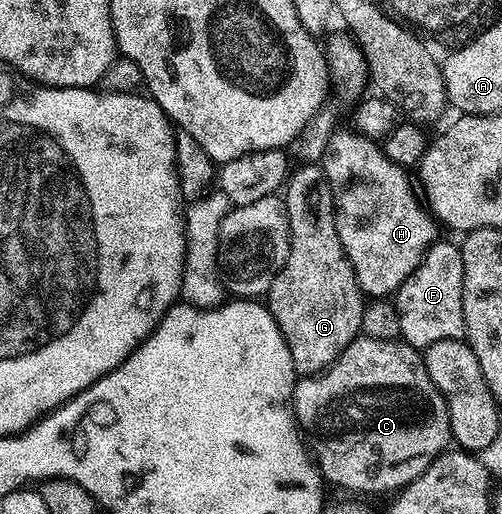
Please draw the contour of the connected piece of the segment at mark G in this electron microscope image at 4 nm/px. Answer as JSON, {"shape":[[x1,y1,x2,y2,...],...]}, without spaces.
{"shape":[[302,165,284,184,290,226,288,257,268,292,268,306,292,353,299,376,317,375,335,363,362,330,364,296,340,245,334,220,334,194,318,165]]}

